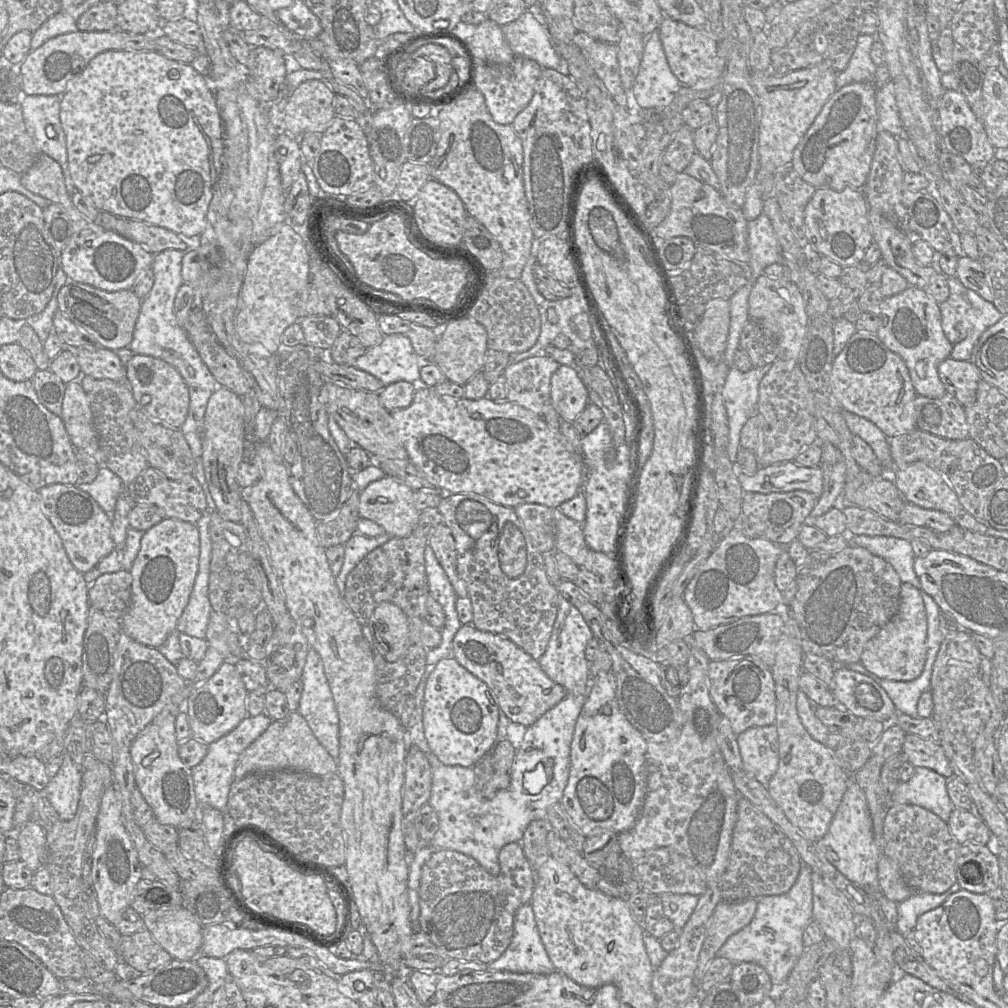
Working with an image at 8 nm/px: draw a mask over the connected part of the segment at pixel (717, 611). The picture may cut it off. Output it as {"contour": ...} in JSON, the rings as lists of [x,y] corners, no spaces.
{"contour":[[[734,522],[733,528],[721,539],[685,589],[683,598],[691,609],[696,628],[709,630],[743,617],[780,612],[783,594],[775,584],[775,566],[786,546],[777,545],[764,538],[746,537]]]}

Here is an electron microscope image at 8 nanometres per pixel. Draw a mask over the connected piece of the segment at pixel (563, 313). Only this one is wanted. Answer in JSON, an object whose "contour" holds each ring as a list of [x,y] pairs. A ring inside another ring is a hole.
{"contour":[[[534,238],[533,243],[532,243],[531,255],[530,255],[526,265],[524,266],[524,269],[523,269],[522,274],[519,279],[528,288],[532,298],[534,299],[534,301],[538,307],[540,319],[541,319],[541,331],[540,331],[540,335],[539,335],[537,342],[527,352],[510,354],[509,365],[518,363],[522,360],[525,360],[525,359],[533,357],[533,356],[543,356],[543,350],[547,346],[551,345],[552,341],[560,334],[563,334],[569,338],[569,340],[571,342],[569,350],[571,352],[573,352],[575,355],[585,349],[588,349],[589,347],[594,346],[592,327],[590,324],[590,317],[587,312],[587,306],[586,306],[585,299],[582,295],[581,289],[578,286],[576,286],[575,288],[570,288],[571,295],[569,297],[564,298],[564,299],[558,299],[555,301],[547,300],[538,292],[537,288],[536,288],[536,282],[534,279],[534,275],[533,275],[533,269],[534,269],[535,265],[537,264],[536,256],[537,256],[539,243],[540,243],[540,240]],[[549,308],[553,308],[558,315],[558,321],[555,324],[551,323],[547,318],[547,310]]]}

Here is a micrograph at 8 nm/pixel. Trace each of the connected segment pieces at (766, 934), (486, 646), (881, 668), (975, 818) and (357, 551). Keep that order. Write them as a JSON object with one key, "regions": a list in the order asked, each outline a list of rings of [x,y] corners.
{"regions":[[[[802,862],[802,867],[797,880],[788,892],[781,895],[763,896],[758,898],[757,909],[750,924],[730,936],[719,950],[718,956],[729,959],[733,964],[742,962],[757,963],[767,971],[774,986],[783,985],[797,960],[805,950],[803,932],[808,923],[813,920],[811,872],[812,869]]],[[[465,624],[455,634],[452,647],[453,658],[488,686],[500,712],[513,723],[533,725],[566,696],[565,688],[547,676],[538,660],[502,635]]],[[[902,583],[900,605],[896,615],[871,639],[861,655],[860,663],[878,677],[891,681],[911,681],[924,669],[927,653],[928,623],[920,591]]],[[[954,808],[947,821],[954,839],[960,844],[992,844],[990,831],[974,810]]],[[[356,532],[345,544],[343,566],[336,576],[336,585],[343,595],[346,578],[353,568],[372,550],[386,543],[392,537],[383,534],[376,537],[369,537]]]]}

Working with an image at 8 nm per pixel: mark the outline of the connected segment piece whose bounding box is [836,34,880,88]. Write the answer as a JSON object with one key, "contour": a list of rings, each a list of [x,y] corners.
{"contour":[[[877,35],[858,36],[856,48],[847,68],[837,74],[837,88],[854,82],[873,82],[877,66],[871,59],[870,49],[874,41],[880,42]]]}

